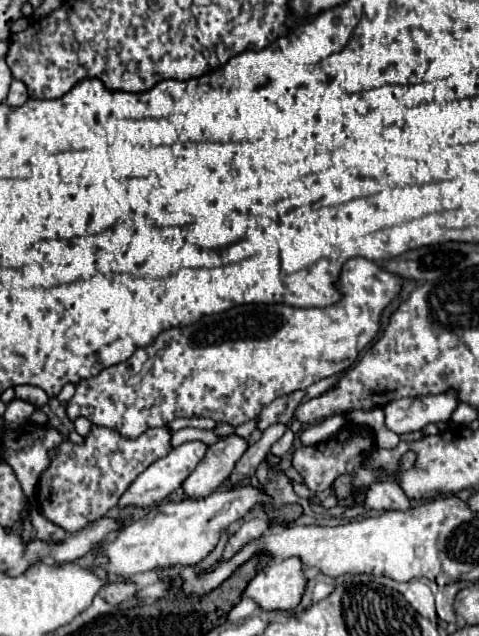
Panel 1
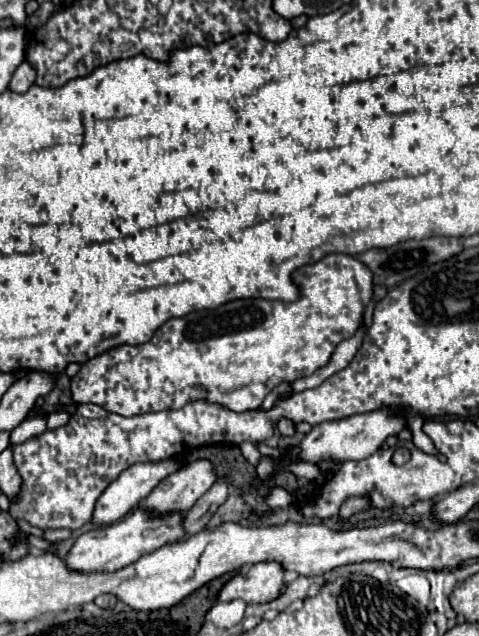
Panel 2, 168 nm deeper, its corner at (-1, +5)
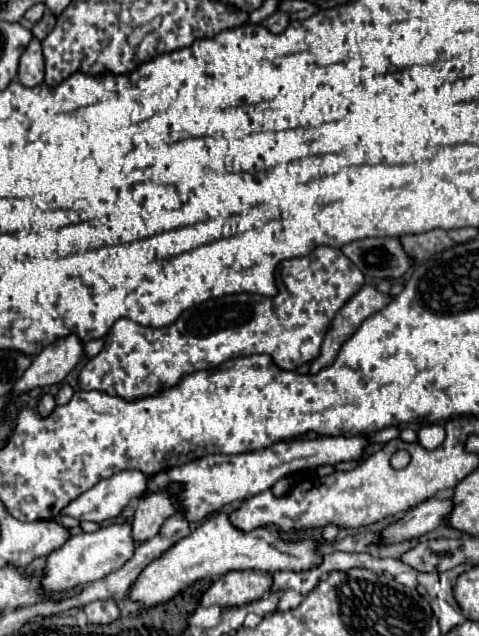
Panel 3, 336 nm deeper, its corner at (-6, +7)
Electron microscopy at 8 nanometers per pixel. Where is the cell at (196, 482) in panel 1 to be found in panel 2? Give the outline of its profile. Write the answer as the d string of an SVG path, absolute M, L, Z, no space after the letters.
M196 460L196 462L192 462L192 464L182 466L180 470L176 470L176 472L170 474L168 478L164 478L164 480L154 488L154 492L140 502L140 508L150 508L154 514L164 514L164 512L174 512L174 510L186 512L188 508L192 508L192 506L196 504L196 500L198 500L216 480L218 480L218 476L216 476L214 464L212 464L210 460Z

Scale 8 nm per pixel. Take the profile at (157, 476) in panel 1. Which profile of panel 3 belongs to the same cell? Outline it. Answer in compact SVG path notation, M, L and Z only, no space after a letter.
M125 470L101 480L97 486L69 502L61 514L77 518L79 522L105 522L121 514L131 498L139 498L147 490L149 476L137 470Z

